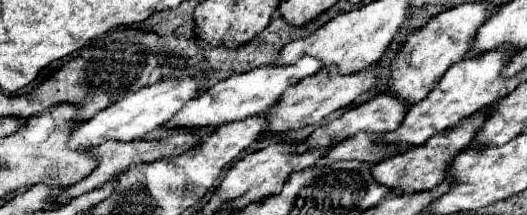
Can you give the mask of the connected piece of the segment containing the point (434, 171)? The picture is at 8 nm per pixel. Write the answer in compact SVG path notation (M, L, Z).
M478 112L474 116L468 116L468 118L460 120L460 124L456 124L456 128L448 128L448 132L436 134L436 150L428 148L428 146L416 146L416 148L408 148L402 154L396 154L392 158L386 158L386 160L378 162L372 168L374 180L378 184L384 184L384 186L392 188L392 192L424 192L428 188L434 188L434 186L442 184L446 168L450 166L450 162L454 160L454 156L458 152L468 148L468 144L472 142L478 126L484 124L484 116L486 116L484 112Z

